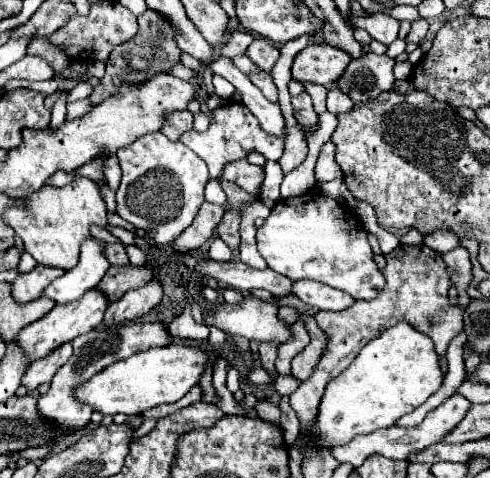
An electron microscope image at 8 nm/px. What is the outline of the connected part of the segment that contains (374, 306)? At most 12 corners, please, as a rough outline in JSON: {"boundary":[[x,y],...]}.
{"boundary":[[386,254],[374,300],[314,316],[330,342],[290,394],[304,430],[326,384],[390,326],[408,322],[438,356],[462,330],[442,254]]}

